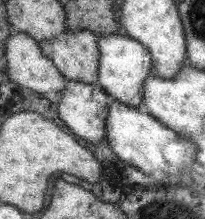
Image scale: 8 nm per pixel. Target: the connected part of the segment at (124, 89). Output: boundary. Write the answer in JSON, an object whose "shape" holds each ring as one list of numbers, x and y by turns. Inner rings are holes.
{"shape":[[119,34,100,36,96,44,99,46,100,57,95,83,117,102,141,108,144,81,152,69,152,56,148,49,140,42,133,41,133,38]]}

